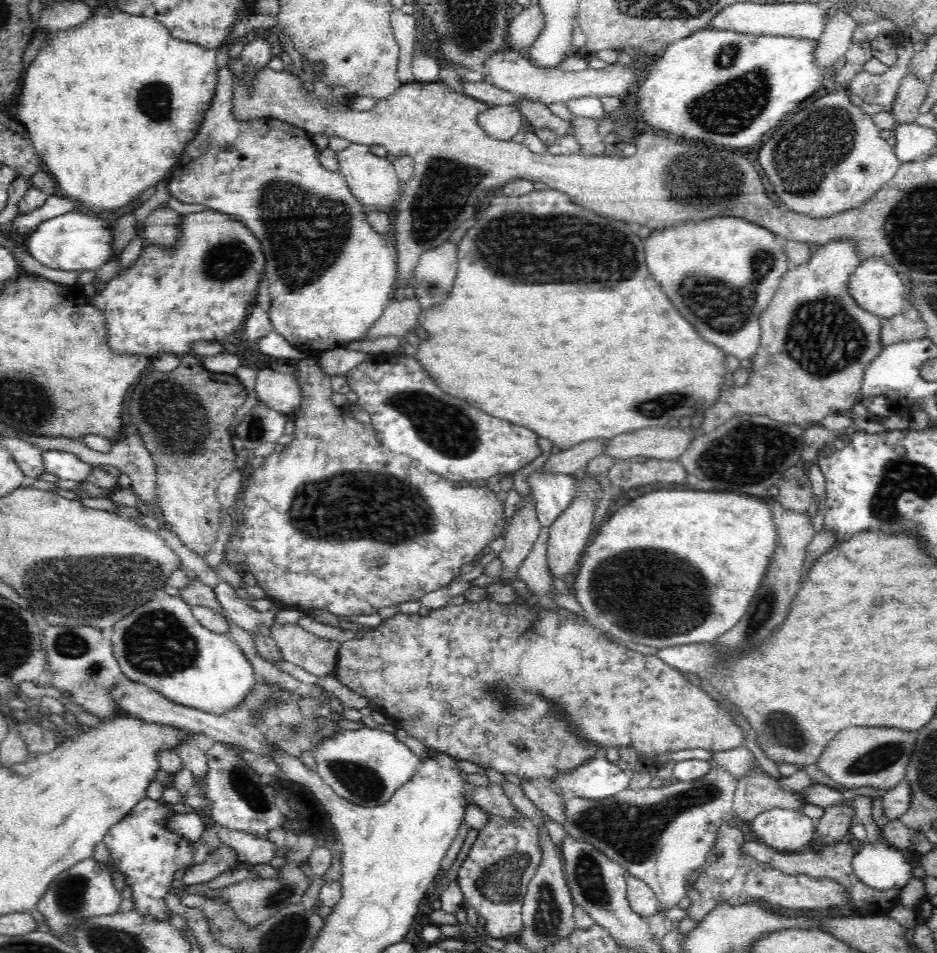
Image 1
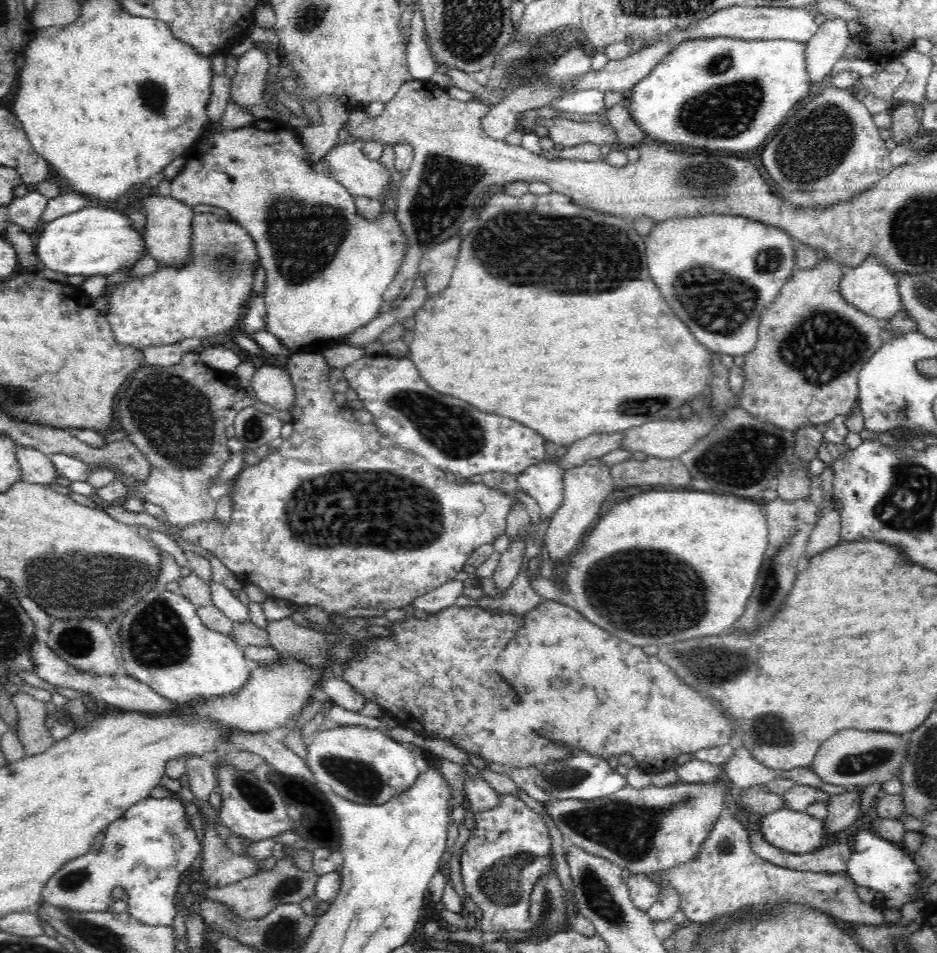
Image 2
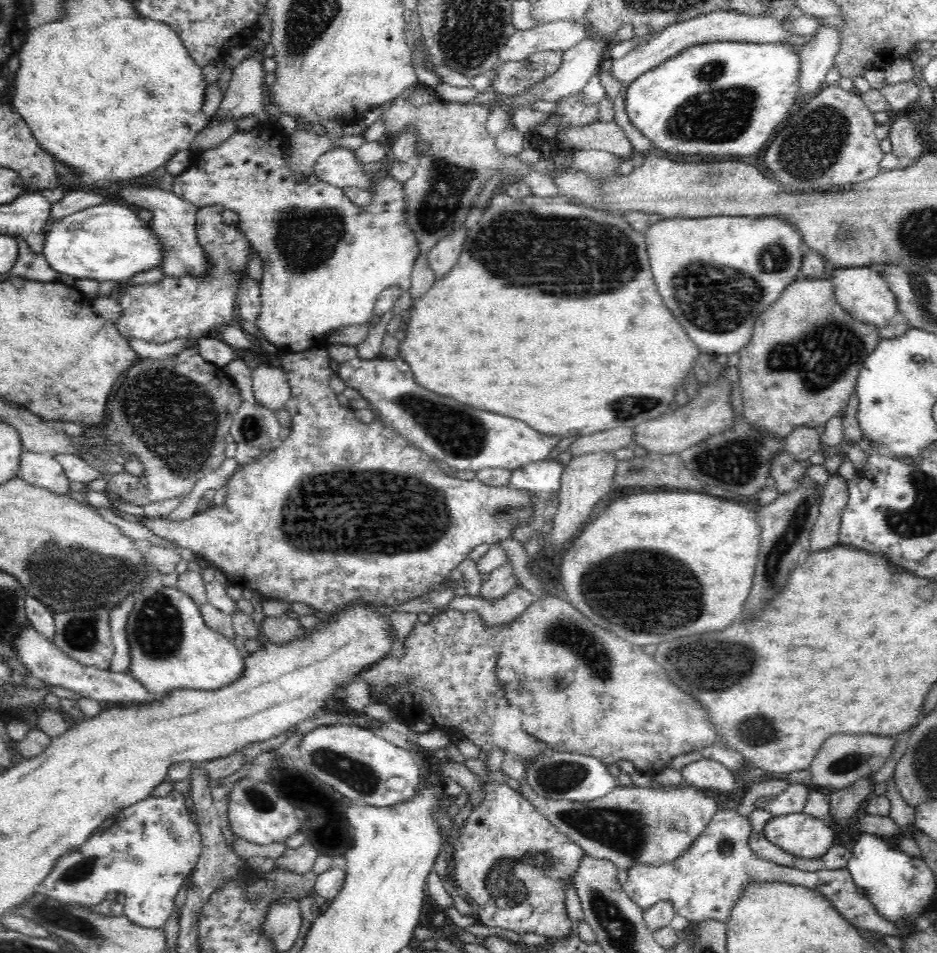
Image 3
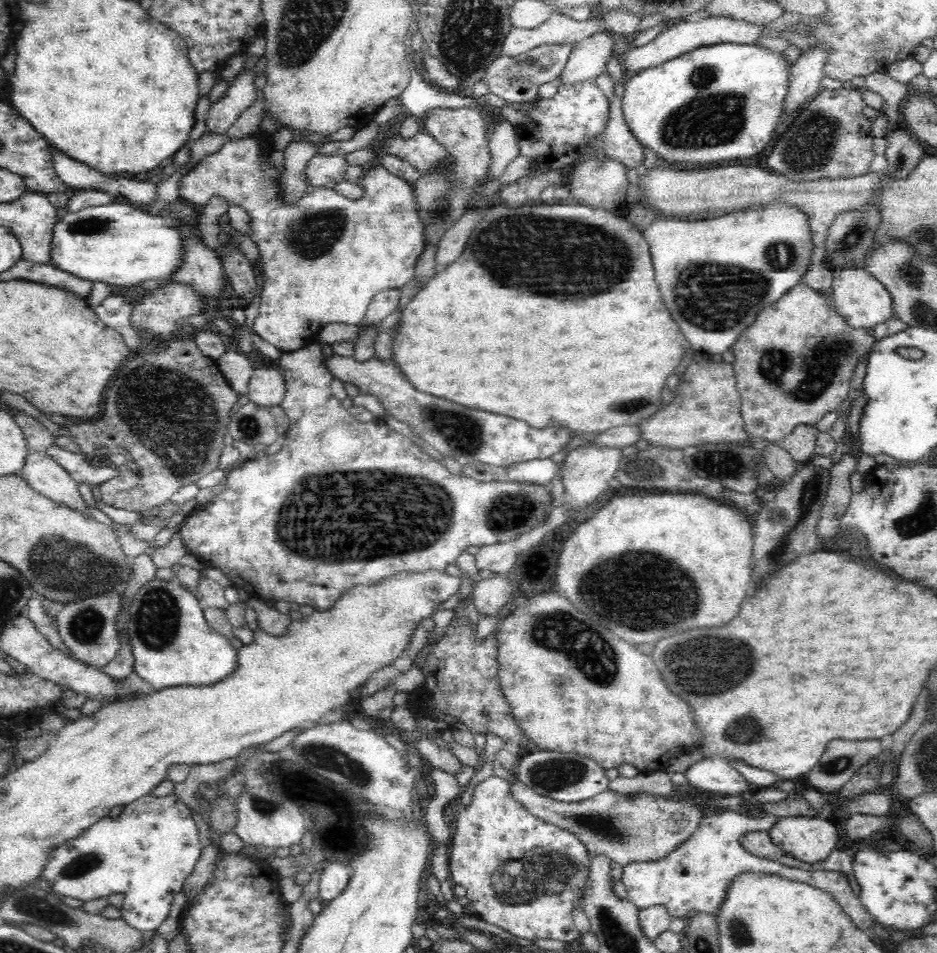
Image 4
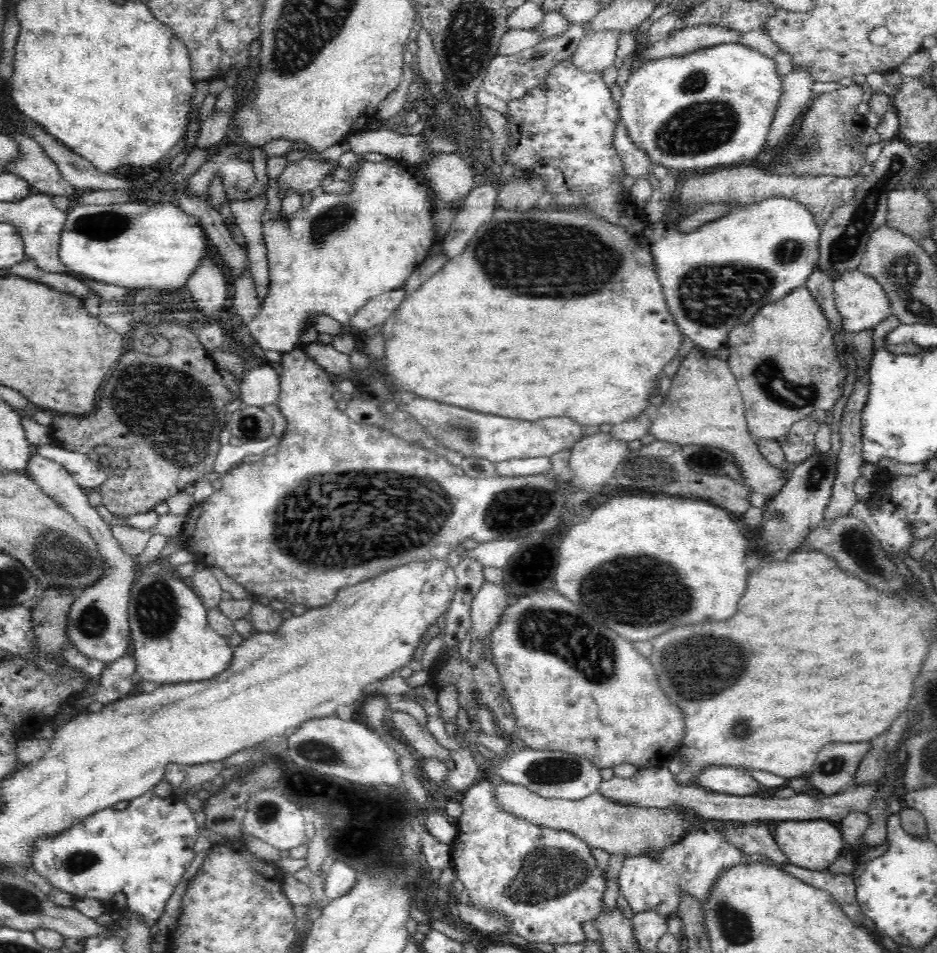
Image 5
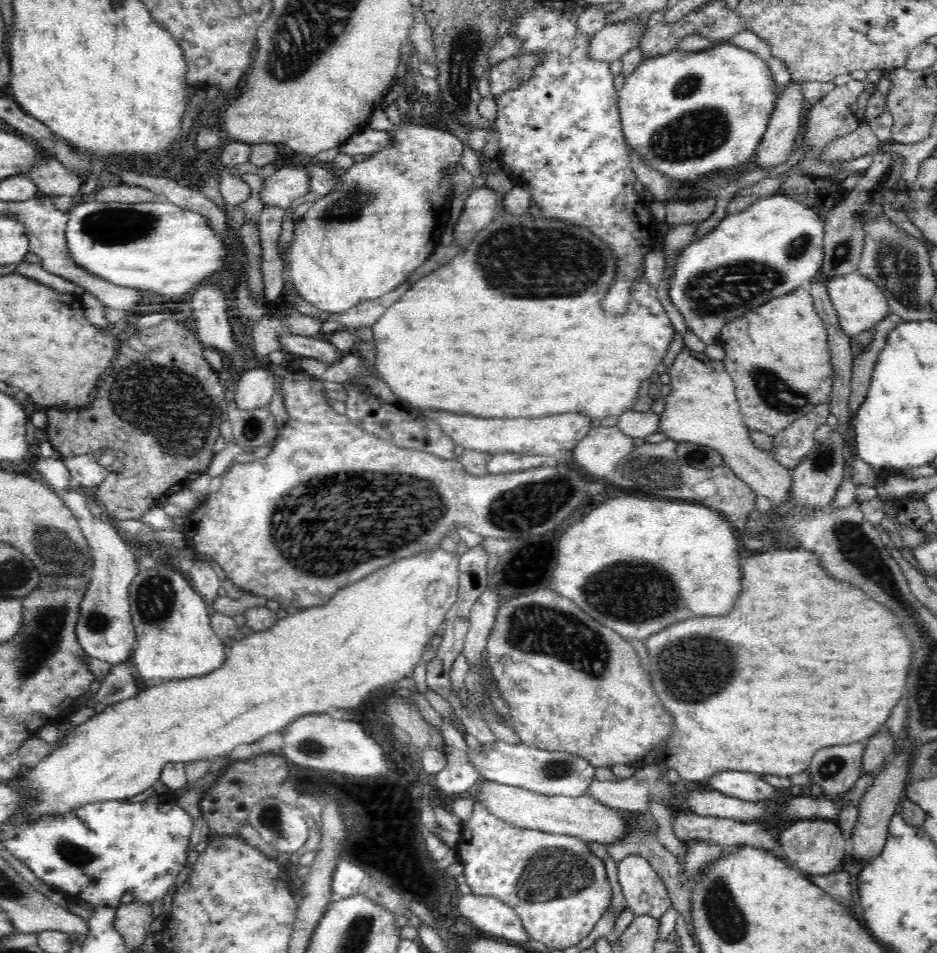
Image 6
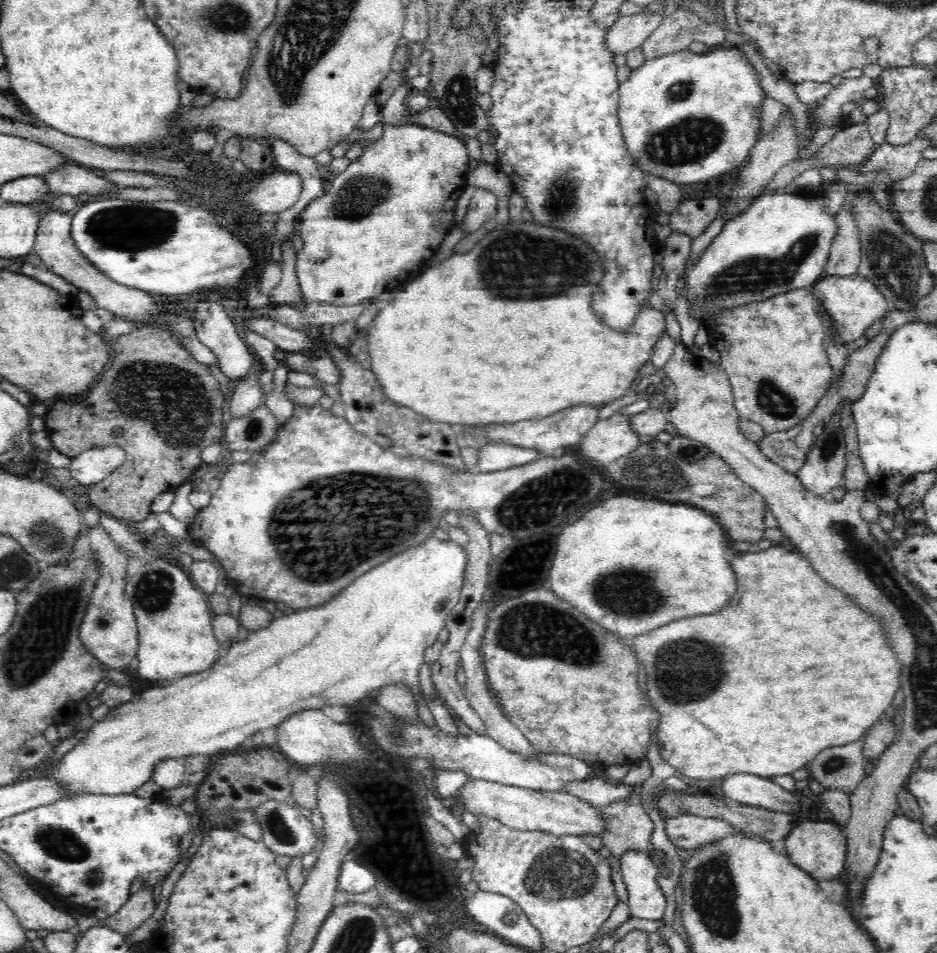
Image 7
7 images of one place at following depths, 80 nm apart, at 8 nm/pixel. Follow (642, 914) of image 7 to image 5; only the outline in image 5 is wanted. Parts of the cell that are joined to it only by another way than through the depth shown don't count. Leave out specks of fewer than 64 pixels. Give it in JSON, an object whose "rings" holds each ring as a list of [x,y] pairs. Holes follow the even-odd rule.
{"rings":[[[703,819],[693,830],[685,835],[673,848],[662,854],[659,859],[648,856],[626,858],[618,872],[619,892],[622,894],[634,913],[654,910],[665,917],[678,913],[682,894],[693,896],[701,905],[710,896],[716,878],[734,864],[744,862],[762,862],[762,855],[751,855],[736,848],[716,826],[718,819]]]}

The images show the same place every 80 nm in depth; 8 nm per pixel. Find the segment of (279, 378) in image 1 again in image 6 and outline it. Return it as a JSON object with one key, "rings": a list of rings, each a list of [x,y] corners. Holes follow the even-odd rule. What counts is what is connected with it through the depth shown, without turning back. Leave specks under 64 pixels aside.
{"rings":[[[263,366],[244,370],[235,378],[236,407],[253,411],[267,408],[274,398],[274,376],[277,369]]]}

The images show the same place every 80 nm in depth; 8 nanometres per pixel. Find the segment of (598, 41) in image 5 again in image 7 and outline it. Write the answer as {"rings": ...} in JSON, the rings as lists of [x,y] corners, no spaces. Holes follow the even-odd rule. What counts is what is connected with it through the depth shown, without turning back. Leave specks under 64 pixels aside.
{"rings":[[[664,12],[619,17],[605,34],[606,49],[616,56],[626,55],[641,46],[664,20]]]}

